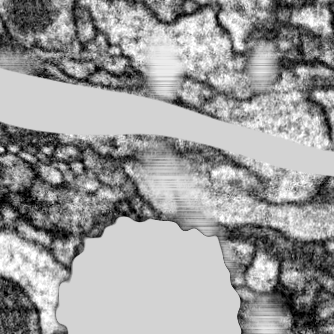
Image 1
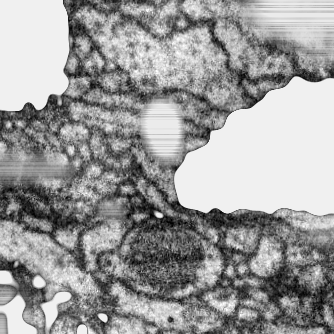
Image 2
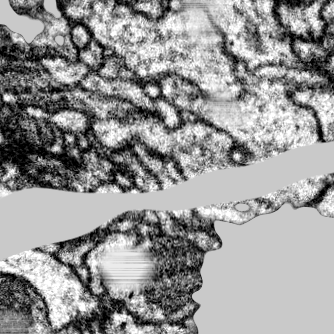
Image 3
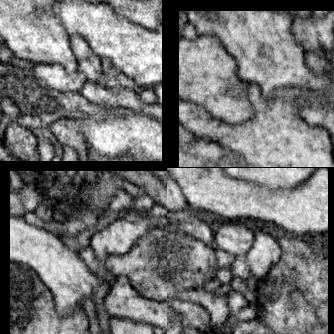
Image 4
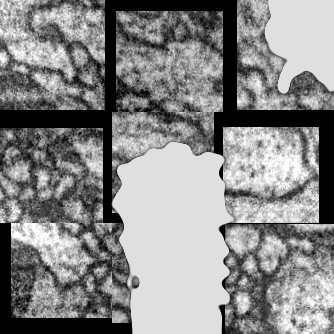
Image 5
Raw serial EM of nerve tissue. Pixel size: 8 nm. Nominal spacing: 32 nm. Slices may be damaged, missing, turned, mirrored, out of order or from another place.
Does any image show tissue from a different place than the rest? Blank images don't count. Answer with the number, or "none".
none

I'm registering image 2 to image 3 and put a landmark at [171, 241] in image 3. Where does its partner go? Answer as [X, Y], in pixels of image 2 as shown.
[167, 226]

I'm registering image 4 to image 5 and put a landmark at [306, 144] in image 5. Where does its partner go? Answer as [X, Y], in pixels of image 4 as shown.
[333, 139]

